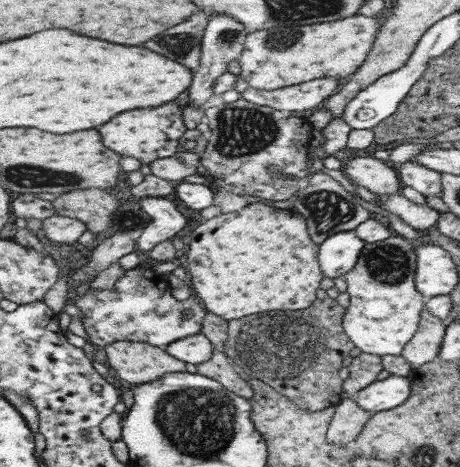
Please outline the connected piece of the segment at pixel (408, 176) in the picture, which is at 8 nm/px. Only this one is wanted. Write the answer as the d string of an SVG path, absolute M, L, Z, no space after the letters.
M409 160L397 167L404 185L410 186L424 196L443 198L442 174L423 164Z

